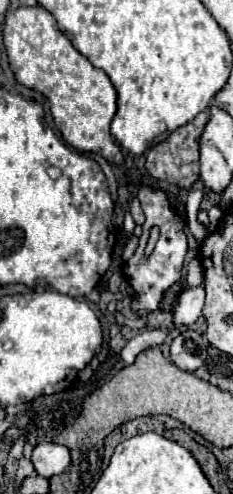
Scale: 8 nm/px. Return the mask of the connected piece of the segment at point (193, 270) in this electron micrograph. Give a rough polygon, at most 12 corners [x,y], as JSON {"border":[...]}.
{"border":[[198,260],[188,264],[184,290],[200,286],[204,268]]}

